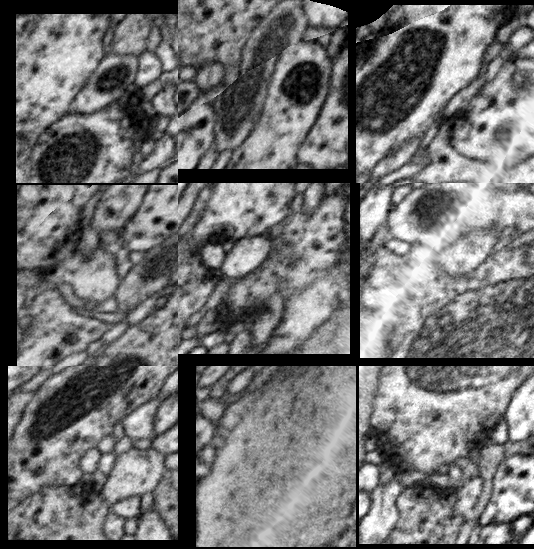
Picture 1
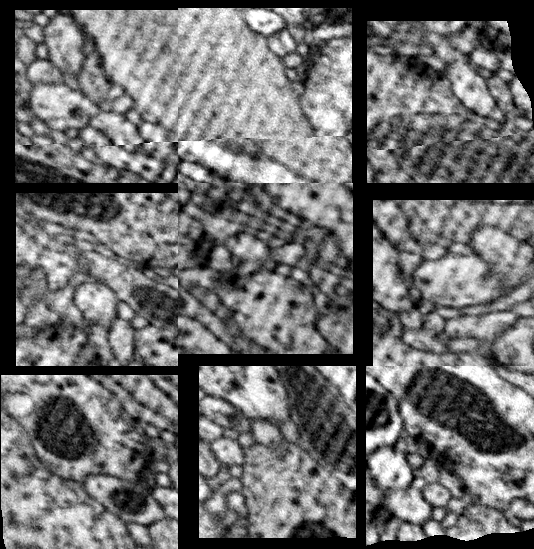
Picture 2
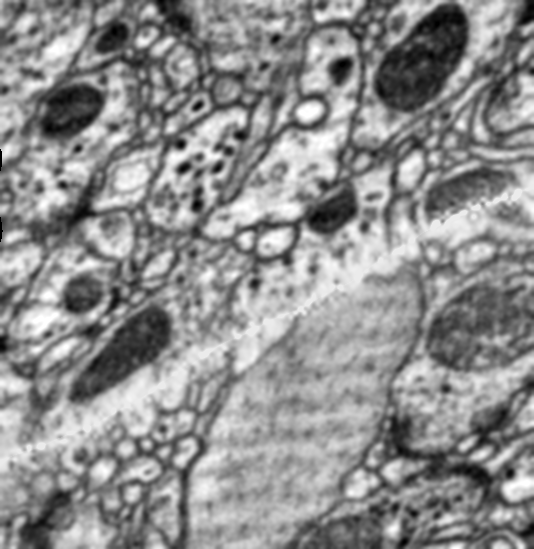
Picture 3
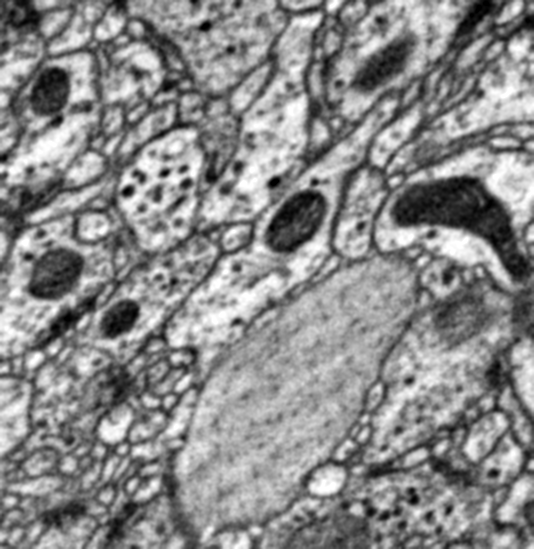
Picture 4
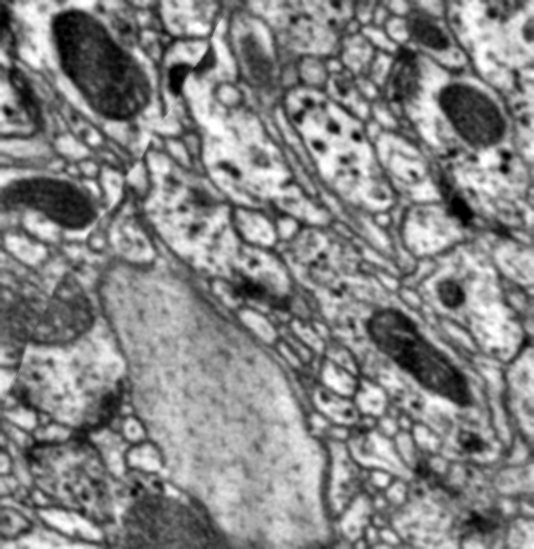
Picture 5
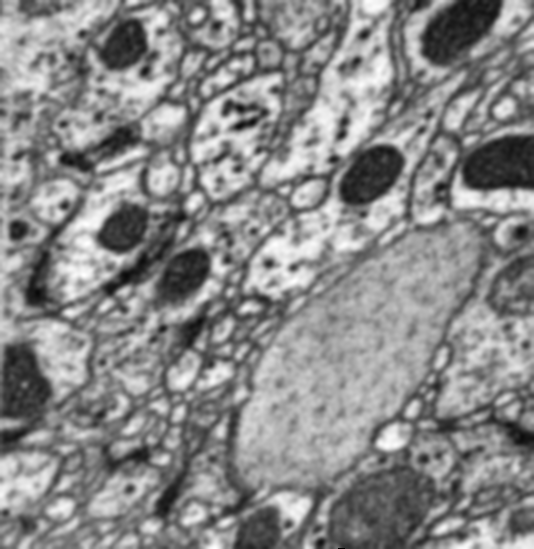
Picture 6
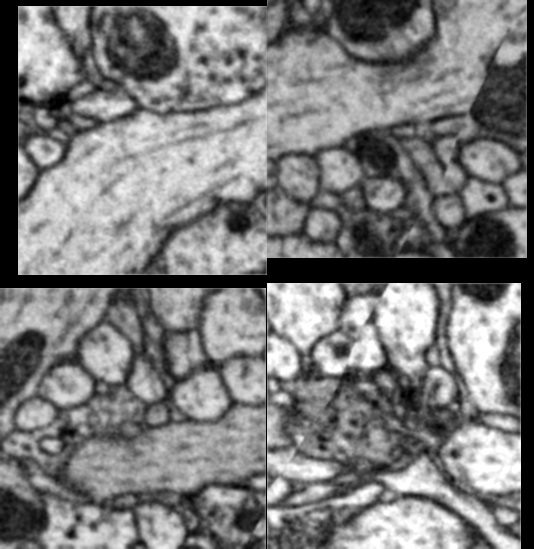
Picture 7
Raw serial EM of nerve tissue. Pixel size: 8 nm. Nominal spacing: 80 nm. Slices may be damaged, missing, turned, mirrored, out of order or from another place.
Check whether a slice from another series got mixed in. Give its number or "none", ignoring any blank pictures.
7

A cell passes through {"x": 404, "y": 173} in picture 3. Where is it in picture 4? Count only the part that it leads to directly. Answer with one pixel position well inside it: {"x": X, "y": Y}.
{"x": 399, "y": 131}

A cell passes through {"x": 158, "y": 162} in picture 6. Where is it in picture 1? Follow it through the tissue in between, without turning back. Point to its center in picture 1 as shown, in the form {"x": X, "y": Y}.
{"x": 93, "y": 277}

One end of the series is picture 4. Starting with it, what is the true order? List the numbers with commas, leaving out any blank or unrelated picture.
4, 6, 3, 5, 1, 2

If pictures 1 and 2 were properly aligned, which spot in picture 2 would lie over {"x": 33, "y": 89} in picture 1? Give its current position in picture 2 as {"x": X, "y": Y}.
{"x": 56, "y": 515}

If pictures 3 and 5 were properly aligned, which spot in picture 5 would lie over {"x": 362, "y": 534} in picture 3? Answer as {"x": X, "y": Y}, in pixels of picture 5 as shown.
{"x": 145, "y": 508}

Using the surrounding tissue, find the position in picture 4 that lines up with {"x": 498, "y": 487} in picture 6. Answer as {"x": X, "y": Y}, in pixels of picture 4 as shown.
{"x": 433, "y": 527}

